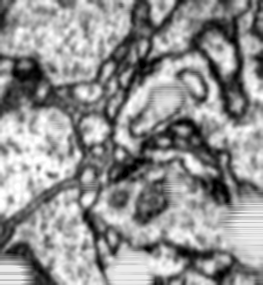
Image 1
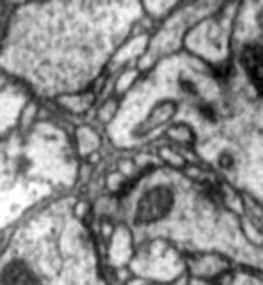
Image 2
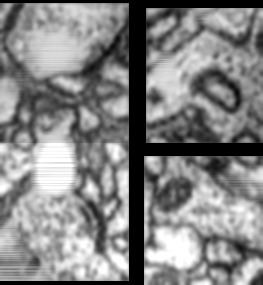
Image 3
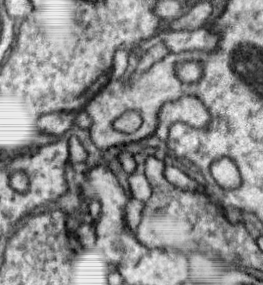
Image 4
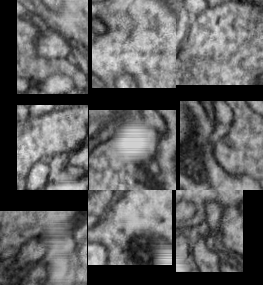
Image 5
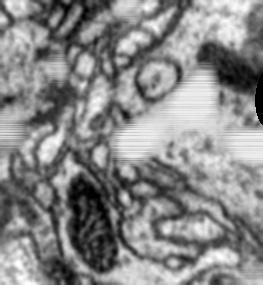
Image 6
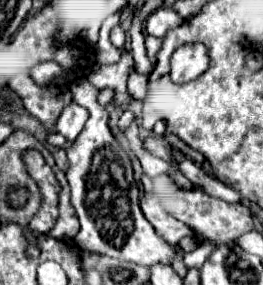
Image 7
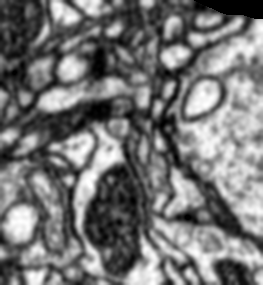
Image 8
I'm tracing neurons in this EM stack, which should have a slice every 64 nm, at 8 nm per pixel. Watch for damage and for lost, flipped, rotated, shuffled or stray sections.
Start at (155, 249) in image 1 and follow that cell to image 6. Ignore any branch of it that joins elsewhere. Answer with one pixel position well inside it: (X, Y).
(88, 226)

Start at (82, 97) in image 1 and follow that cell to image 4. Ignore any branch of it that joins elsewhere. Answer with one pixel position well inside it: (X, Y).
(56, 124)

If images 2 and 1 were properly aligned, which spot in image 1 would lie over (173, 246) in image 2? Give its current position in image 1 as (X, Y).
(173, 239)

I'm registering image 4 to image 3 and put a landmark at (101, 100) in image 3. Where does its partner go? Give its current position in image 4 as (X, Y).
(96, 135)

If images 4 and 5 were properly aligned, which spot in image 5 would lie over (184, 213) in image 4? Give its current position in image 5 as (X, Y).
(260, 140)

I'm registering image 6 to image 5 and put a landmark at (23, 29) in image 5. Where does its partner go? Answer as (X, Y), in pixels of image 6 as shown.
(176, 209)

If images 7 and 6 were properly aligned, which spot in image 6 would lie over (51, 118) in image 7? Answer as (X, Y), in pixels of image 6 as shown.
(24, 147)

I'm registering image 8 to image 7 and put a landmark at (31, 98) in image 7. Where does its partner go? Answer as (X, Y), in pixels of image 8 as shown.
(44, 123)

